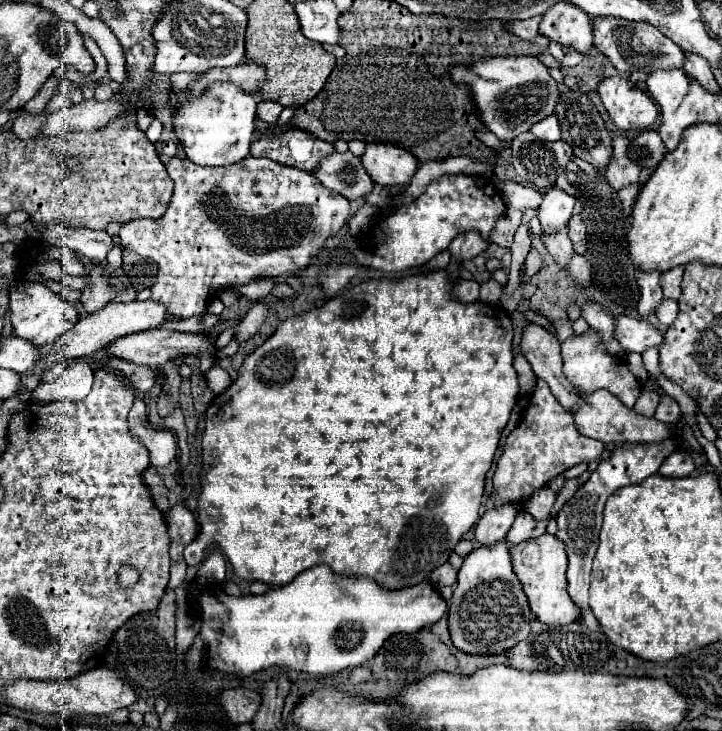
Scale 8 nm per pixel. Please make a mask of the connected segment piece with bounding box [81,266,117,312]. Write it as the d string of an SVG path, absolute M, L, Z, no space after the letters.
M97 266L91 272L91 284L81 294L81 302L89 312L101 310L103 306L107 306L107 302L111 302L117 296L117 290L109 284L109 280L103 274L103 268Z

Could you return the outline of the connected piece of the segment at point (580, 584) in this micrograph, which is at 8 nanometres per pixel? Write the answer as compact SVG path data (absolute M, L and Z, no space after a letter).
M671 442L661 444L623 444L613 450L611 460L601 462L597 470L591 474L591 478L575 492L575 496L563 506L563 510L557 516L559 532L555 534L559 540L565 542L569 568L567 568L567 592L575 606L579 610L589 608L589 578L591 578L591 562L599 546L599 530L603 522L603 506L605 500L623 486L639 484L647 476L655 474L661 466L661 462L671 454Z

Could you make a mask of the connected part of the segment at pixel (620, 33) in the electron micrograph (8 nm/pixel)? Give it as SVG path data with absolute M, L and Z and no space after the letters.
M597 16L593 18L593 34L595 34L595 48L603 52L619 72L655 72L655 70L683 70L683 50L675 46L665 34L655 30L655 26L647 22L631 22L613 16Z

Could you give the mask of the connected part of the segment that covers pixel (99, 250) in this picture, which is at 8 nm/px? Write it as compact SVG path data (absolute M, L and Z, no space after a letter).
M67 224L53 226L51 230L43 234L43 238L45 242L79 252L95 264L101 264L107 258L109 250L115 246L113 236L109 236L105 230L95 232L95 230L85 230L85 228L71 228Z

